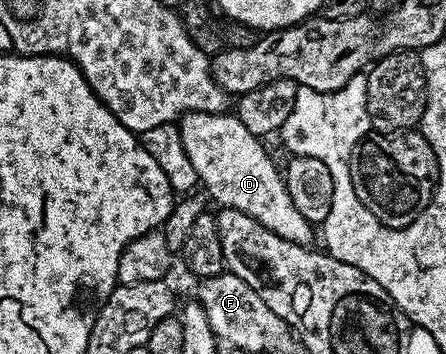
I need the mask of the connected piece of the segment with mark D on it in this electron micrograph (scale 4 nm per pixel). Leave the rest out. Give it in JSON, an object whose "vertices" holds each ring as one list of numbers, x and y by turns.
{"vertices":[[189,112,179,119,178,129,182,148,186,150,190,164,194,164,197,179,202,183,202,186,205,186,203,189,206,191,207,197,213,203,214,201,217,202,215,204,217,207,242,212,246,216,258,220,258,224,270,228,270,232,274,232,299,246,308,246,311,243,312,230,314,230,313,223,308,222,306,216,302,216,302,212,298,212,298,208,294,208,281,171,279,169,276,171,271,156,264,151,264,146,260,143,263,141,257,135,249,132,246,124,242,124,242,120,238,120,235,113]]}

